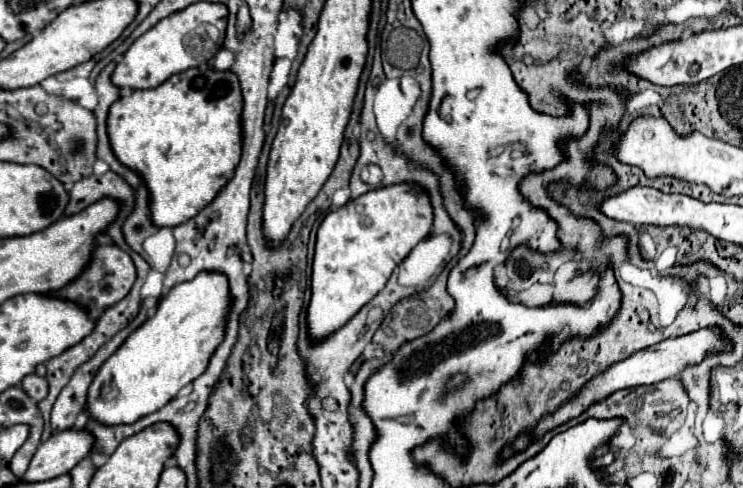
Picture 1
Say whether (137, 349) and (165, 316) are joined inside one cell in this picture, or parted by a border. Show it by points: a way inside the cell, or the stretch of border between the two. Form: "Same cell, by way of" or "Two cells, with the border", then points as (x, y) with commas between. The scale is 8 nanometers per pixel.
Same cell, by way of (152, 333)

